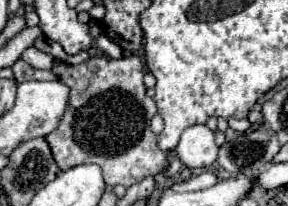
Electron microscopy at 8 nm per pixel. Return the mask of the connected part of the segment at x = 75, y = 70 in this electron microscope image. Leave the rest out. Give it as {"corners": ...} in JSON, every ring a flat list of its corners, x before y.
{"corners":[[92,56,78,66,56,64,52,70,66,86,70,86,70,102,60,126,46,136,60,170,92,162,102,168,106,184,122,184,126,188,166,170,168,156,158,148,156,134,150,132,156,104,146,96,146,68,138,56,120,60]]}

